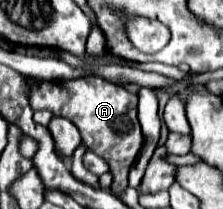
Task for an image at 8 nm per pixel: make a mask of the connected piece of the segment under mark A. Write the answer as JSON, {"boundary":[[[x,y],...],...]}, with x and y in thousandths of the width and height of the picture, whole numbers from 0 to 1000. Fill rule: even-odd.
{"boundary":[[[368,364],[296,392],[197,392],[135,373],[135,402],[135,507],[152,526],[215,517],[242,555],[305,565],[359,622],[390,722],[417,722],[484,766],[507,842],[498,909],[547,919],[574,890],[574,813],[646,689],[637,622],[610,574],[619,459],[448,364]]]}

